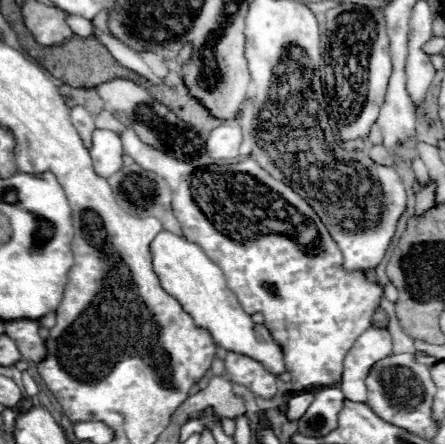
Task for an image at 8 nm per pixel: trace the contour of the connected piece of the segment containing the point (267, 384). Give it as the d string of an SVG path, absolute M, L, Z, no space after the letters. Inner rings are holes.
M228 352L224 358L224 366L226 366L226 376L232 382L250 388L256 396L262 396L266 400L276 396L276 376L266 372L260 362L244 354Z

